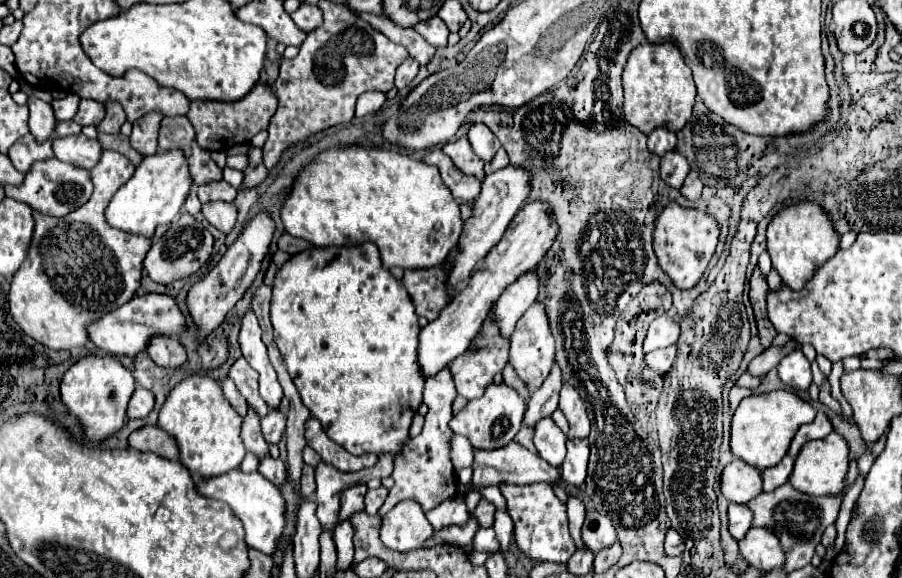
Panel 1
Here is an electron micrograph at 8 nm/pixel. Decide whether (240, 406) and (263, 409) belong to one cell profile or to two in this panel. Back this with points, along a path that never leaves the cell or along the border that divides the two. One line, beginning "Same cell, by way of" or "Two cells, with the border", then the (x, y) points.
Two cells, with the border (228, 378), (232, 379), (236, 389), (248, 402), (249, 408)

